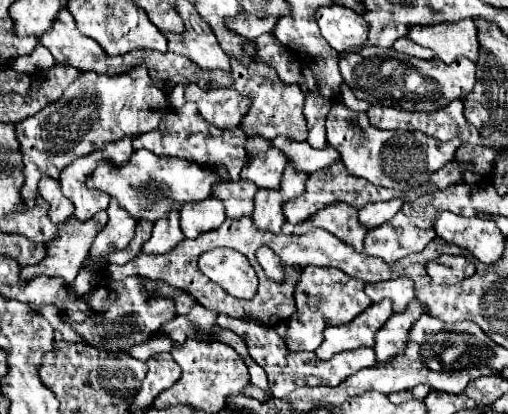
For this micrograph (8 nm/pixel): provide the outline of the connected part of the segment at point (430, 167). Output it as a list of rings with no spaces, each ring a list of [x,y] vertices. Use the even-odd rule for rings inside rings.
[[[333,100],[327,114],[327,142],[339,152],[349,174],[361,176],[375,186],[403,192],[429,182],[429,176],[451,162],[455,150],[461,146],[461,140],[441,142],[425,136],[423,132],[415,132],[415,142],[409,146],[397,136],[397,132],[373,128],[365,112],[357,114],[349,110],[349,106],[345,106],[341,100]]]

